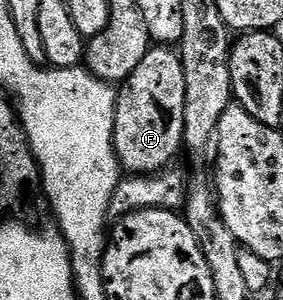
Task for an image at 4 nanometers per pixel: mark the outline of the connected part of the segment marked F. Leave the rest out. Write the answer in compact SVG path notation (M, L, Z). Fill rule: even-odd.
M155 44L118 89L114 150L119 166L127 174L161 173L175 164L174 156L184 149L185 103L181 52L174 47Z

